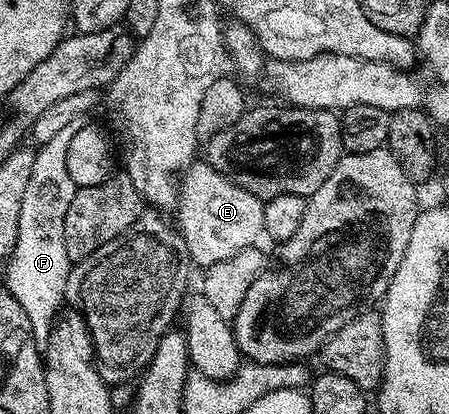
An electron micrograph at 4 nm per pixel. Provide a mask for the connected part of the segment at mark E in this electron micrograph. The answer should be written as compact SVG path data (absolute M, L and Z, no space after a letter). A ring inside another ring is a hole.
M194 162L189 165L189 169L191 174L183 174L179 180L175 215L190 261L194 265L208 266L223 262L223 258L231 258L231 254L239 254L239 250L254 247L265 231L263 201L246 188L240 188L232 180L219 174L210 164Z

